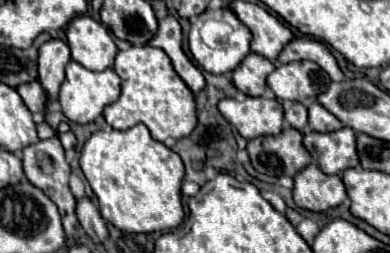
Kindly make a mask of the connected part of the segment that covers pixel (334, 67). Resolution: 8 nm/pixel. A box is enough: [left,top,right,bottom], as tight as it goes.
[277,38,343,82]

